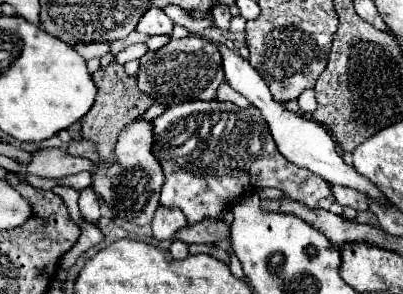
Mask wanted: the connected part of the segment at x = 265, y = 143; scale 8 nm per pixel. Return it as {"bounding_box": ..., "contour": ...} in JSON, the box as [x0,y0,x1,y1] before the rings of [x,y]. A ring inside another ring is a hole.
{"bounding_box":[153,100,357,224],"contour":[[[219,100],[183,102],[183,104],[167,108],[159,118],[153,120],[153,134],[155,134],[153,154],[163,166],[163,172],[167,178],[167,182],[161,188],[160,204],[165,207],[179,208],[185,214],[187,224],[195,224],[203,220],[203,216],[219,216],[221,212],[231,208],[231,204],[241,194],[259,190],[265,186],[279,188],[291,200],[299,200],[311,208],[331,210],[333,214],[339,214],[347,220],[353,220],[357,214],[355,210],[335,202],[331,186],[323,178],[311,174],[307,168],[295,166],[293,162],[289,162],[287,158],[279,154],[273,138],[267,134],[267,122],[263,120],[263,116],[259,114],[255,106],[241,108],[241,106],[235,106],[233,102],[219,102]],[[190,115],[192,124],[187,126],[187,118]],[[200,126],[209,128],[209,136],[205,136],[203,146],[215,146],[213,148],[215,158],[207,166],[203,166],[201,162],[201,170],[187,172],[183,166],[173,162],[173,150],[183,144],[181,140],[188,140],[189,137],[195,135]],[[253,132],[265,132],[261,138],[261,150],[257,156],[249,154]]]}

